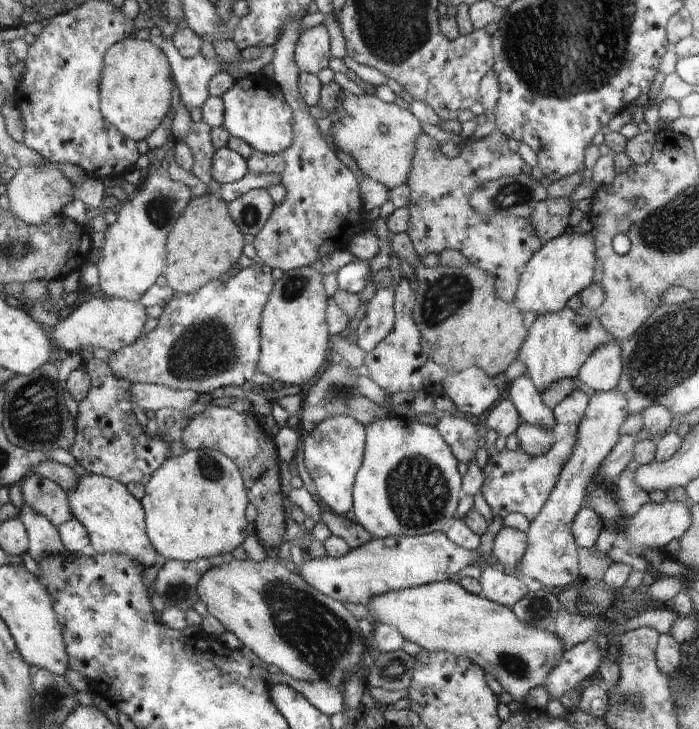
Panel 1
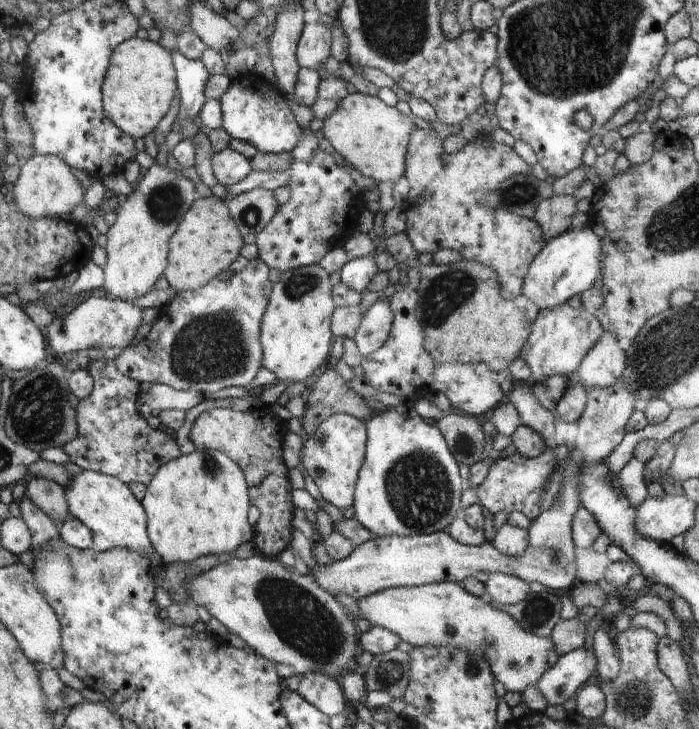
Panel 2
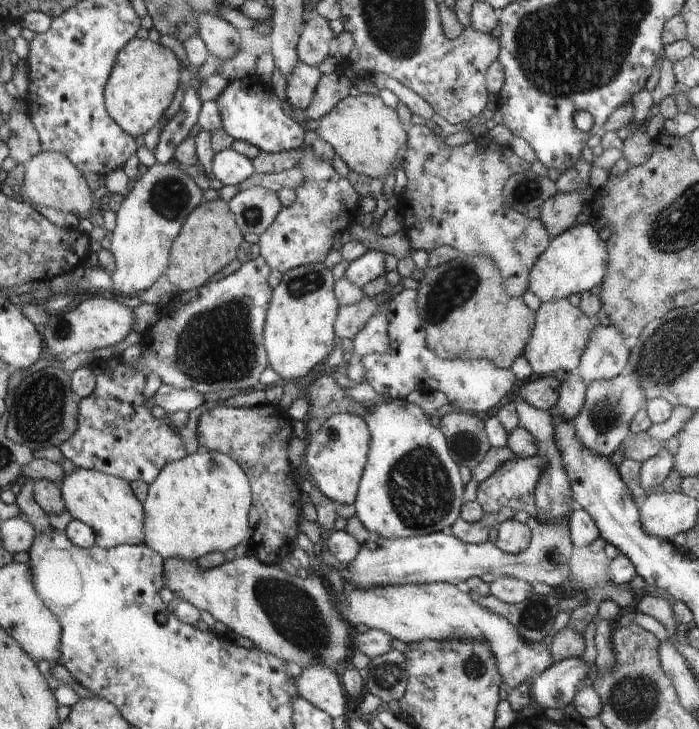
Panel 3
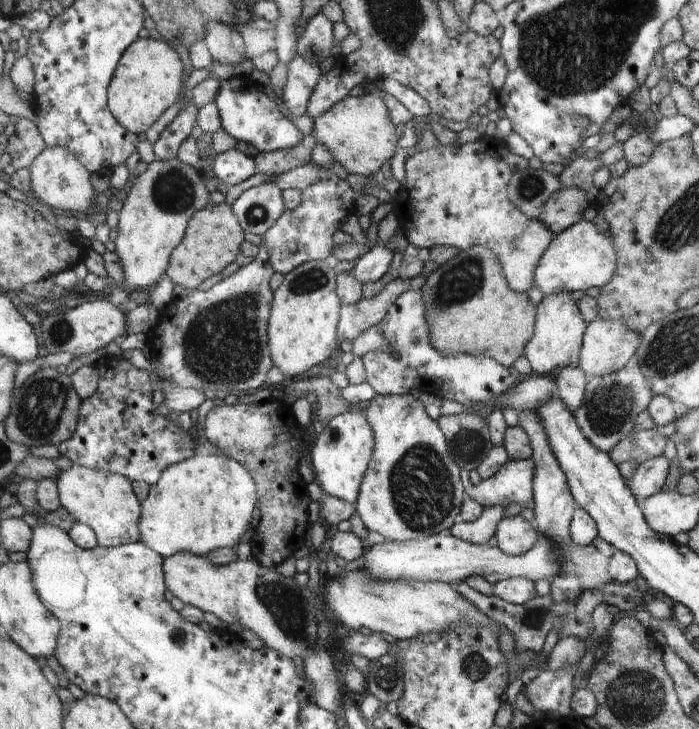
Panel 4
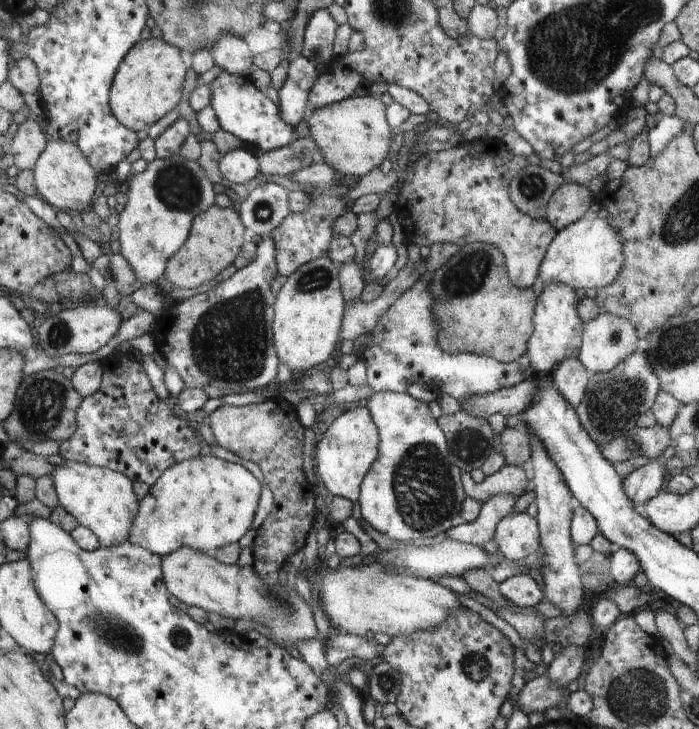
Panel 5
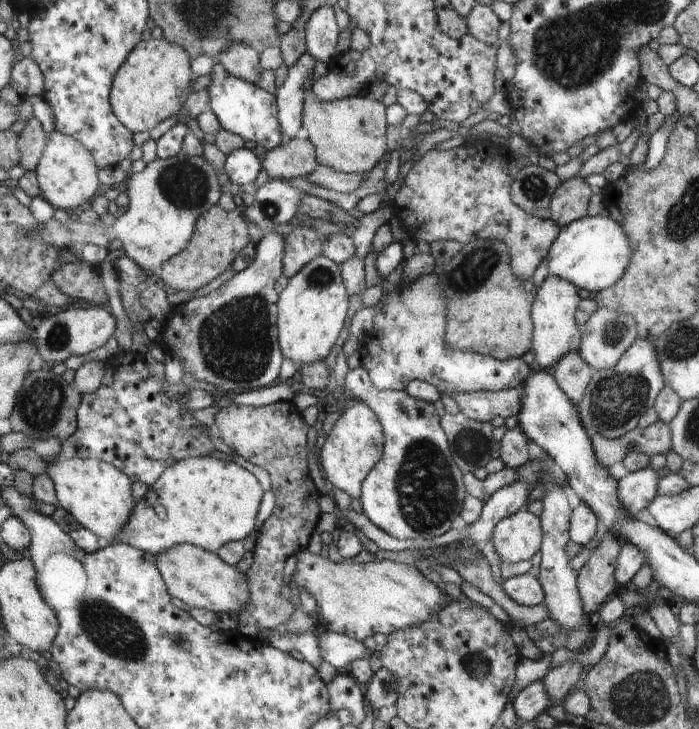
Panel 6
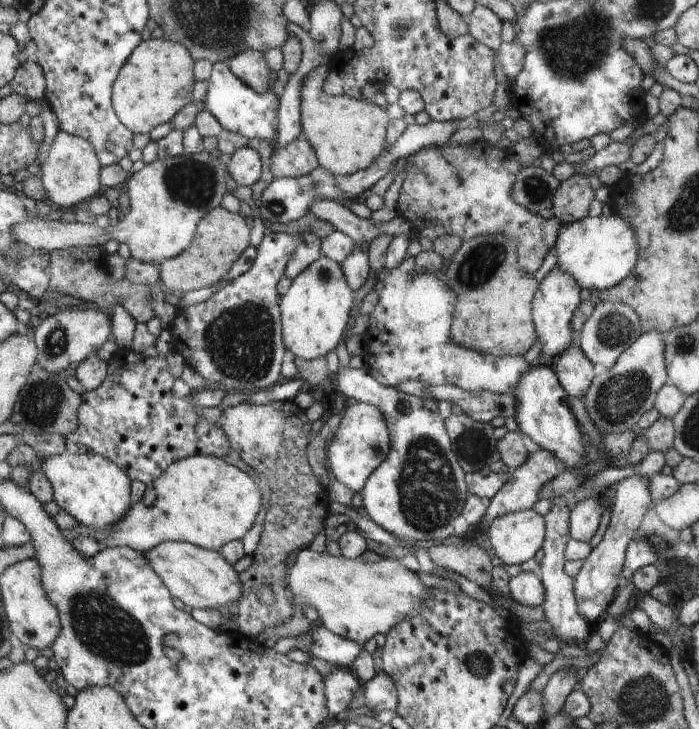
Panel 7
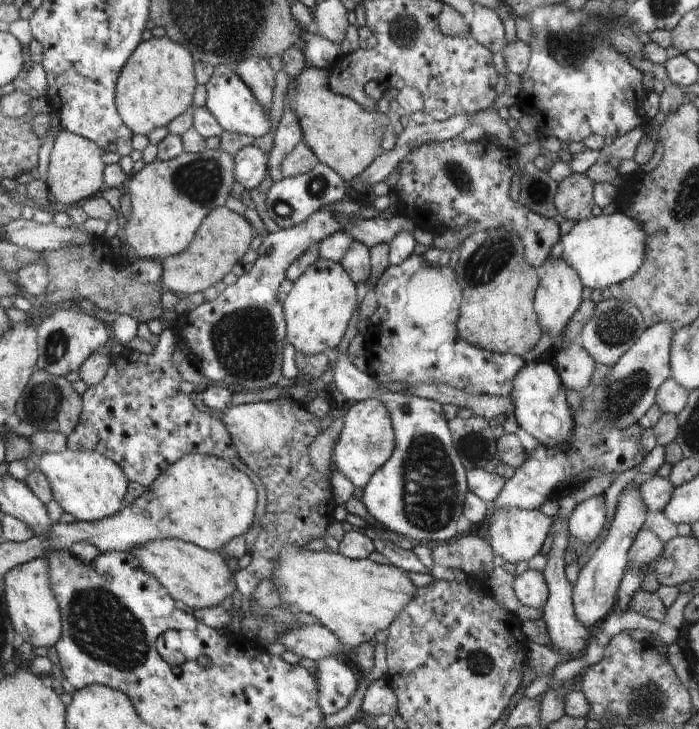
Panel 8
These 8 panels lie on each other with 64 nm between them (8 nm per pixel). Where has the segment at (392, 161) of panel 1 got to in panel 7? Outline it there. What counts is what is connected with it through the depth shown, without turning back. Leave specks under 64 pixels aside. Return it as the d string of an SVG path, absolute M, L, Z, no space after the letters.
M318 69L307 74L300 86L301 130L316 153L319 166L336 176L350 176L368 169L386 148L386 112L366 100L354 100L346 95L330 96L318 92Z

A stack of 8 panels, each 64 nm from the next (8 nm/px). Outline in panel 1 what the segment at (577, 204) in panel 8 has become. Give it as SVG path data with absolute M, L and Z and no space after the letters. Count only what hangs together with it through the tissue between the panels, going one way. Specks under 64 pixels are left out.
M548 198L536 203L530 219L543 243L566 232L570 216L568 202L568 198Z

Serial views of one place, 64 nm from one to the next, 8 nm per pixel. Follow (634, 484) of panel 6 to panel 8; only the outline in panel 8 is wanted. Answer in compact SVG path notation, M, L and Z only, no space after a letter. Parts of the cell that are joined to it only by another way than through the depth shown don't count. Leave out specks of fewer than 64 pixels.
M638 489L625 490L624 494L619 496L617 513L614 512L614 522L608 528L608 536L598 546L598 550L588 558L588 562L578 574L576 584L573 585L574 614L584 628L592 626L594 622L600 622L608 612L612 612L616 602L616 592L619 592L618 582L622 582L624 573L630 565L628 553L644 526L646 512L646 504Z

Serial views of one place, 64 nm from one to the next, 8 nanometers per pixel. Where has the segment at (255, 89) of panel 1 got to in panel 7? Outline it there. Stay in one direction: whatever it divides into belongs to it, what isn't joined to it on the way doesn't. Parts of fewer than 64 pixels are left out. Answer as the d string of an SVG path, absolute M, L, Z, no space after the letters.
M215 62L208 81L208 89L204 99L205 108L216 118L224 130L246 136L260 138L274 143L276 130L279 128L279 99L274 93L256 92L243 79L239 79L227 63Z

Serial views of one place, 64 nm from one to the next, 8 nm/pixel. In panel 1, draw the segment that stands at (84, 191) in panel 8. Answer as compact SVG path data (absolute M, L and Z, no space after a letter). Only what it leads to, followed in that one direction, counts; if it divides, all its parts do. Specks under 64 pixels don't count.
M43 159L34 166L20 166L12 180L6 182L9 210L22 218L28 225L40 226L54 217L54 212L60 215L60 210L74 200L72 186L66 176L56 168L58 164Z

